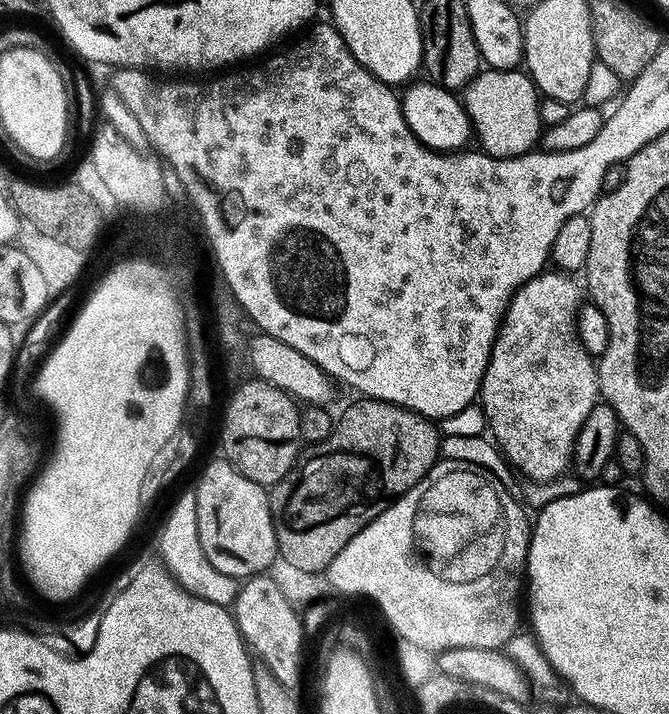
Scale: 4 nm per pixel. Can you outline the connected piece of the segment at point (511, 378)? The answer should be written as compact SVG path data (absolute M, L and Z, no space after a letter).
M545 270L539 276L521 286L517 292L512 293L512 301L508 303L508 310L504 313L504 319L500 325L500 331L496 334L496 341L492 347L492 357L486 366L486 374L480 383L480 395L478 404L483 409L487 420L487 431L491 439L498 445L503 457L512 465L513 469L521 477L529 476L532 480L556 480L564 471L571 469L574 464L574 453L576 451L576 439L586 422L586 418L596 408L601 399L600 394L600 373L597 361L594 356L584 349L584 344L580 341L580 336L576 333L576 315L580 312L580 299L586 296L585 289L575 280L575 275L564 270Z

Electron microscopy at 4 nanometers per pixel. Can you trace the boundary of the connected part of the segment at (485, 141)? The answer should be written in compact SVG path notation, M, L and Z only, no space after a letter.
M485 67L462 92L462 103L468 111L475 139L489 156L505 160L525 156L542 140L540 101L542 95L535 82L524 70L498 70Z

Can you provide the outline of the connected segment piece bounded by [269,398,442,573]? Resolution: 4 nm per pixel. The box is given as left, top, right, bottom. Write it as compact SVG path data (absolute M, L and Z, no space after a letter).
M356 398L352 405L345 410L341 416L332 425L332 432L320 444L311 445L307 450L308 453L301 455L291 470L271 489L269 510L272 512L273 522L276 525L277 550L278 556L298 566L301 570L323 573L330 566L330 562L340 559L340 552L348 547L350 538L354 538L362 531L370 522L374 522L374 518L378 518L378 514L382 514L396 501L400 496L405 496L411 488L418 482L422 482L422 478L427 472L435 466L437 460L441 459L440 442L442 439L441 429L429 417L416 412L413 408L403 408L397 404L391 404L385 400L374 400L371 398Z

